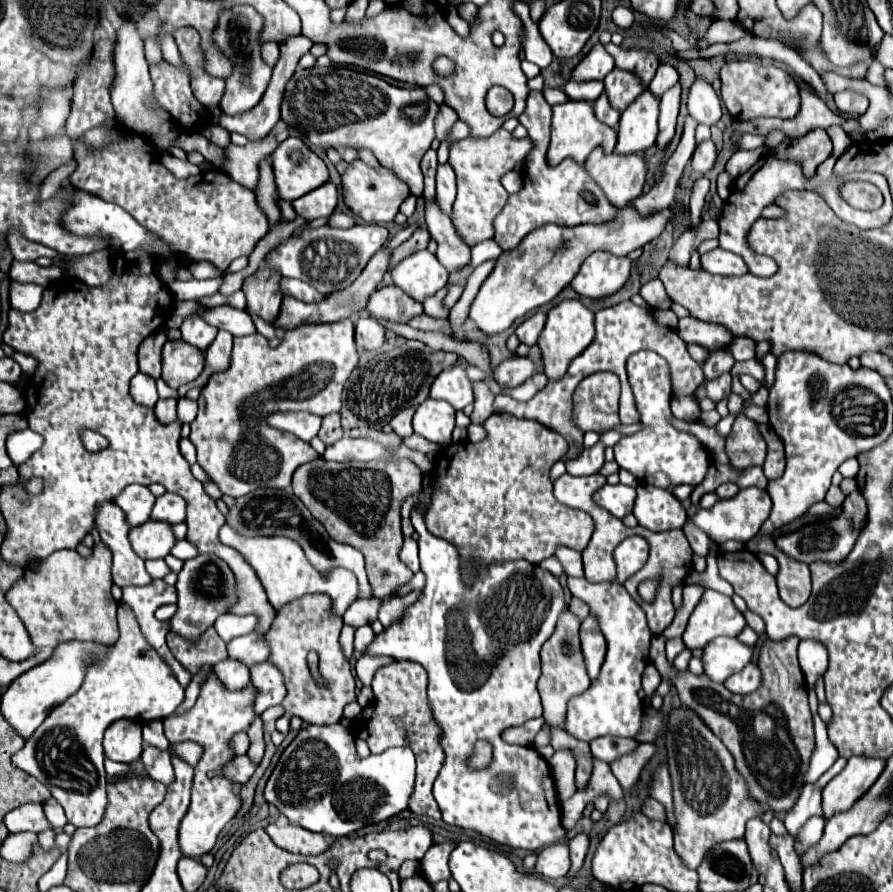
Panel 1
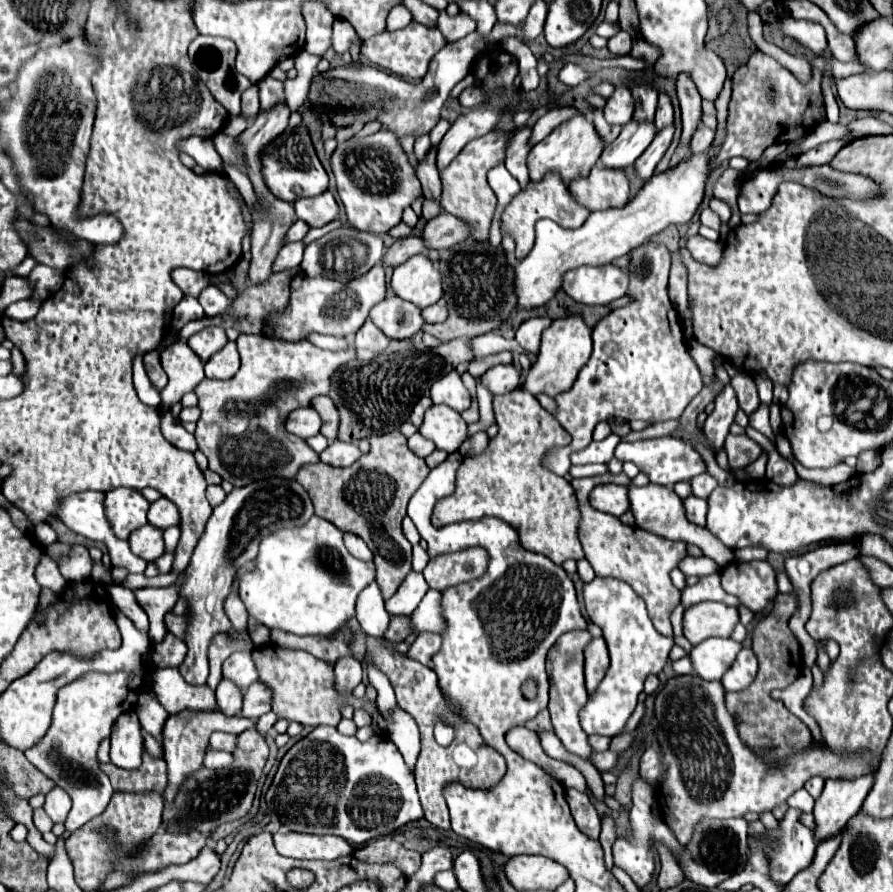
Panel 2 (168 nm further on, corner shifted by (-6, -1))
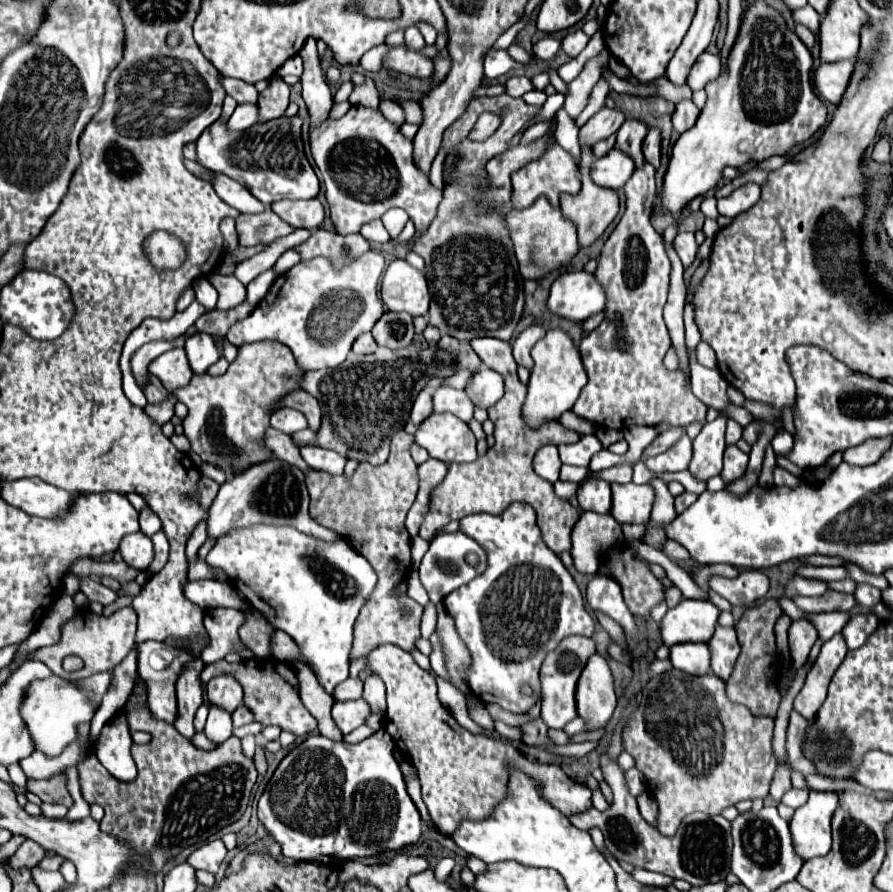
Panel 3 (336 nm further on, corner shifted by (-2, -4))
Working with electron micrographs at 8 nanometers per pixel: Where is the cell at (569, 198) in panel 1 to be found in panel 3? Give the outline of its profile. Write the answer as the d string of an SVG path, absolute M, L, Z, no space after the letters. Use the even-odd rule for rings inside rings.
M539 197L525 209L513 209L505 221L513 241L519 271L525 279L541 279L549 271L567 265L579 251L577 225L561 213L561 207L553 207L547 197Z

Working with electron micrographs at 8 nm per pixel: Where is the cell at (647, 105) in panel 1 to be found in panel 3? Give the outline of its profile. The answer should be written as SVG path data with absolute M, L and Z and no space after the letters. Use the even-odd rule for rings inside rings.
M613 147L605 157L599 157L593 161L591 179L601 187L621 189L631 177L633 169L635 169L633 159L625 151Z

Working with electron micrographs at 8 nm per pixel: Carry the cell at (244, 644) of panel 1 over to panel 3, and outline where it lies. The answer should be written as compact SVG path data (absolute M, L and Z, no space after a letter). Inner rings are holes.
M217 675L207 683L209 703L219 705L227 711L235 711L243 703L241 683L233 675Z

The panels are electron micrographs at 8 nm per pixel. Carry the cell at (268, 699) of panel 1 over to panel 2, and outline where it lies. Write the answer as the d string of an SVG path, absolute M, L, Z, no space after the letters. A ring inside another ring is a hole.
M253 682L253 686L249 686L247 692L243 694L241 716L259 718L269 710L271 710L271 706L269 706L269 688L261 686L261 682Z

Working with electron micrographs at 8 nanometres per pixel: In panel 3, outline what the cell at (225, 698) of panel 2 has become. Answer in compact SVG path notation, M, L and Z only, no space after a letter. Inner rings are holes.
M211 705L209 709L209 717L207 717L207 725L205 725L205 733L207 737L221 745L223 741L227 741L231 737L233 725L231 725L231 713L225 713L225 709Z

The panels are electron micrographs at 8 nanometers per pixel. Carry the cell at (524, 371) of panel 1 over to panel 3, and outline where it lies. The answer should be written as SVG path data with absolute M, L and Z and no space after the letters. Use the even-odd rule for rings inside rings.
M479 367L465 387L469 399L479 407L491 407L503 397L503 377L489 367Z

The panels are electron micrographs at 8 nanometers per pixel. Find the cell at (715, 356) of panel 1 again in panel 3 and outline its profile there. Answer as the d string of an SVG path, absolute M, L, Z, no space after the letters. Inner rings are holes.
M671 427L671 429L667 429L667 431L663 431L663 433L643 451L643 457L641 457L641 459L647 459L647 457L651 457L651 455L657 455L657 453L667 451L673 443L677 443L677 439L681 439L683 431L685 431L683 427Z

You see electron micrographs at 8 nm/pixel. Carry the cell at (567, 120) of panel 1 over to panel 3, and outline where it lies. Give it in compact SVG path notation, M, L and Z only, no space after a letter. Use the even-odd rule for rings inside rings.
M545 137L545 153L541 153L541 157L537 161L529 161L529 165L525 165L525 169L519 169L517 173L513 173L511 181L513 181L513 205L515 209L523 209L529 207L529 203L533 203L539 195L545 195L549 201L553 201L551 205L559 205L559 195L561 193L571 193L575 195L581 189L581 181L579 181L579 167L577 167L577 159L565 151L555 137Z

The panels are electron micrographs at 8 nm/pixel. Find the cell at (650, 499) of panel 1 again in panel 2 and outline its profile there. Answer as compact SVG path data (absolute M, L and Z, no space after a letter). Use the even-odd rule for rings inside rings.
M647 484L647 486L629 486L629 510L635 516L635 524L643 530L649 530L651 534L663 536L667 540L683 540L687 544L695 544L701 548L705 556L709 556L711 560L715 560L719 566L727 566L729 562L733 562L733 552L725 546L721 546L721 541L713 538L713 534L709 534L709 530L691 524L685 518L683 512L683 502L681 498L673 492L673 488L669 486L661 486L661 484Z

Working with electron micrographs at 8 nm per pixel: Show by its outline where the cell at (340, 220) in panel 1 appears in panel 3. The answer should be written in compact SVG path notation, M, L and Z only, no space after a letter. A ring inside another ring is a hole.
M289 249L289 251L285 251L285 253L277 259L275 271L277 271L277 273L285 273L285 271L289 271L293 265L297 265L299 261L301 261L301 257L299 257L297 249Z

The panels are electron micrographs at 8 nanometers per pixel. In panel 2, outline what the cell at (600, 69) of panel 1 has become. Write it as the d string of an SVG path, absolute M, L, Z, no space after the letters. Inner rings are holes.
M565 64L563 68L561 68L561 72L559 72L559 82L561 84L565 84L565 86L577 86L579 82L583 82L583 80L587 80L591 74L589 72L585 72L581 66L577 66L577 64Z

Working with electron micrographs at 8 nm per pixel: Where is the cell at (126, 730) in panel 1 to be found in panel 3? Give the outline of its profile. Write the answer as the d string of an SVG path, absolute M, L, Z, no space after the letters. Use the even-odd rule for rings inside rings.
M117 713L103 725L99 741L95 745L95 755L101 765L119 781L133 781L137 777L137 767L131 757L131 731L127 725L127 715Z

